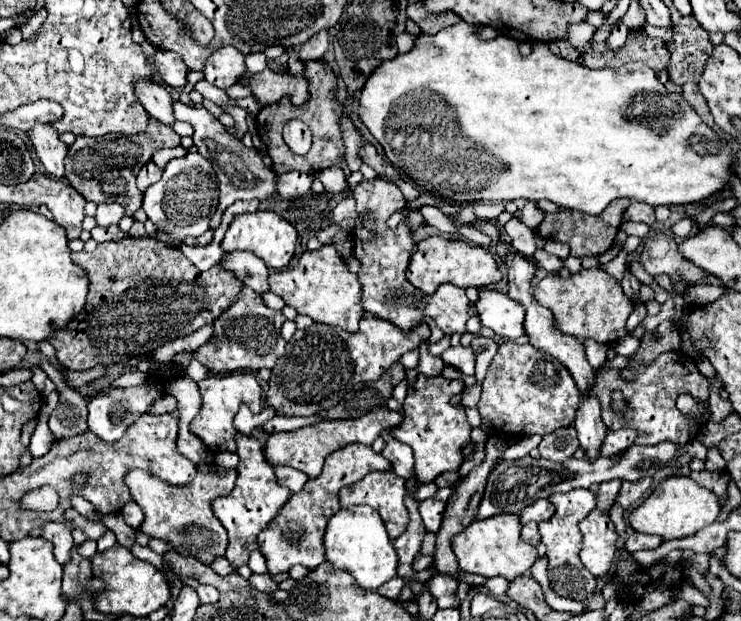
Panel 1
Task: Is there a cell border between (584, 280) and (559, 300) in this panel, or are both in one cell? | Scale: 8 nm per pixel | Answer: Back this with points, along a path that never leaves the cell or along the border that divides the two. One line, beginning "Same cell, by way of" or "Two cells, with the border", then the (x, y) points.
Same cell, by way of (568, 298)

